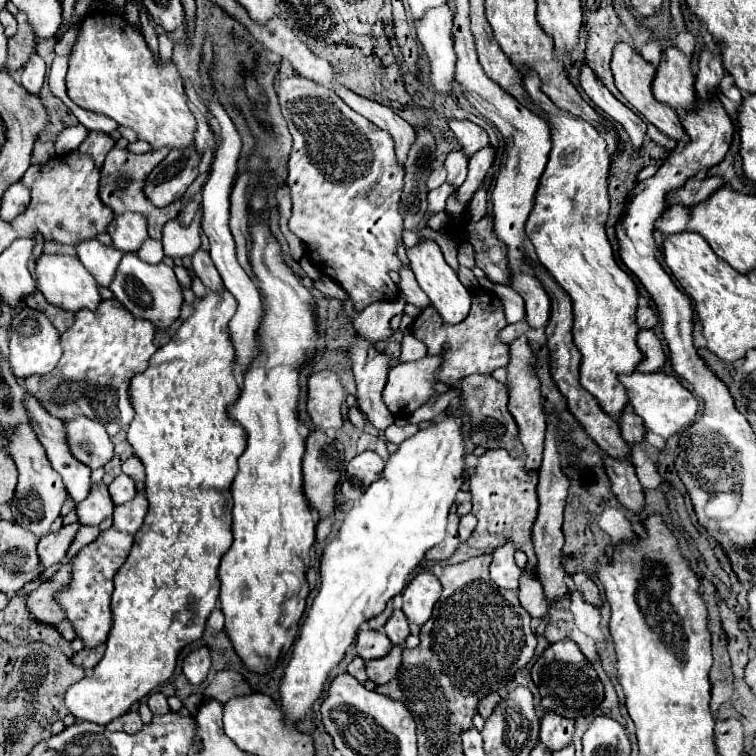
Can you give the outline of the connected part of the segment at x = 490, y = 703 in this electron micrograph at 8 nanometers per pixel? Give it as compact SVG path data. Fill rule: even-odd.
M488 694L486 698L480 700L480 704L478 704L478 714L480 714L484 720L490 718L490 716L492 716L492 710L496 708L496 702L500 702L500 694Z

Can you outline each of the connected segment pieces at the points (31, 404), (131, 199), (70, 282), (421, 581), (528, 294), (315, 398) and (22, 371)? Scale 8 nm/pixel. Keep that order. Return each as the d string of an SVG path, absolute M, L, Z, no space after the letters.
M28 394L24 398L24 408L28 408L28 418L32 418L32 428L36 430L36 436L40 438L50 464L54 470L62 476L64 486L74 502L82 502L90 492L90 468L78 462L66 444L64 436L64 422L58 418L52 418L44 406L40 406L38 398L32 398Z
M112 148L106 156L106 162L100 170L100 200L116 214L124 214L124 212L138 212L142 216L146 216L148 220L148 234L152 240L160 240L162 236L162 226L176 218L182 204L180 206L166 206L166 208L156 208L152 206L144 192L142 192L142 186L144 186L144 178L156 168L156 164L160 160L164 160L164 156L168 154L168 148L160 148L160 150L154 150L154 152L148 152L148 154L132 154L128 150L118 150L118 148Z
M42 254L36 260L36 282L38 282L38 290L44 294L44 298L62 310L70 310L70 312L96 310L96 306L102 302L100 292L98 292L98 288L100 288L98 282L76 256Z
M426 570L416 574L402 592L402 600L404 600L402 610L406 618L422 626L432 616L432 608L438 602L440 592L442 592L442 584L434 574Z
M512 270L512 288L524 298L528 326L534 330L546 326L550 318L550 298L540 280L536 280L532 274Z
M322 370L308 380L308 414L316 428L328 430L342 426L342 404L346 402L346 388L342 386L336 372Z
M24 306L14 316L10 332L12 334L10 334L10 356L8 356L8 362L10 362L12 374L16 378L28 378L32 374L48 374L58 364L58 360L62 356L60 334L52 326L52 322L48 322L48 318L44 314Z

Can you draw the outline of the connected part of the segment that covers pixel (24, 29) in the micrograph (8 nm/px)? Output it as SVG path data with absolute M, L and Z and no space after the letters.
M18 12L18 32L8 40L8 64L6 68L22 68L32 54L36 54L36 36L28 26L26 14Z

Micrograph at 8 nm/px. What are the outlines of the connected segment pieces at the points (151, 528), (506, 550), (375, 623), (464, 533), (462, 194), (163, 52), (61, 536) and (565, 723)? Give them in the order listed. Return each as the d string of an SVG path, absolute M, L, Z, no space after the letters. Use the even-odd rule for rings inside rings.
M226 288L198 298L194 302L194 314L182 322L174 338L150 358L146 372L136 374L130 382L130 402L136 416L128 426L128 442L146 468L148 516L144 528L134 536L134 546L124 566L114 576L112 628L106 652L86 678L74 682L64 694L64 704L76 720L106 726L128 712L134 702L166 682L176 668L180 650L202 636L204 624L216 606L220 592L218 564L232 544L230 484L238 474L238 458L246 448L244 430L228 420L226 414L226 406L240 394L232 374L236 350L228 332L228 322L234 312L236 300Z
M508 542L502 548L496 548L492 552L494 560L490 564L490 580L496 582L500 588L508 590L518 590L520 576L524 574L516 562L514 562L514 546Z
M388 604L388 606L386 606L386 610L384 610L382 614L378 614L376 618L372 618L372 620L368 622L368 626L370 626L372 630L380 630L380 628L388 622L388 618L390 618L390 616L392 616L392 604Z
M466 514L460 518L460 542L466 542L466 538L474 532L476 518L472 514Z
M486 146L482 150L478 150L472 158L470 158L470 164L468 164L468 178L464 180L464 184L456 190L456 198L460 202L468 202L474 192L478 190L478 186L482 184L484 176L488 174L490 166L494 162L494 146Z
M158 34L158 42L160 42L160 58L162 60L166 60L166 58L170 58L172 56L172 46L174 46L174 42L170 40L170 36L168 34Z
M78 522L76 524L70 524L70 526L64 526L64 528L60 528L60 532L48 534L48 536L44 536L38 542L40 570L46 570L46 568L54 566L56 562L60 562L66 556L66 552L70 548L70 544L72 544L78 528L80 528Z
M546 712L540 726L540 742L550 750L558 752L572 744L574 724L556 712Z

